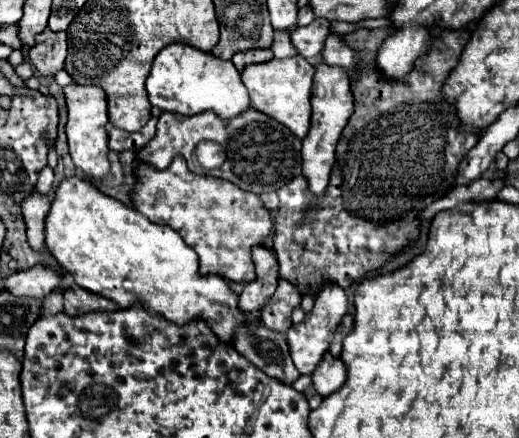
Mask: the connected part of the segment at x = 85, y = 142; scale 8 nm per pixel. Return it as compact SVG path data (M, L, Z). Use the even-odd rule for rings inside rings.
M70 84L64 88L66 94L66 104L68 104L68 124L66 124L66 134L68 134L68 146L70 146L70 156L76 164L76 168L88 176L88 178L106 178L110 174L110 162L108 162L108 132L106 132L106 124L108 124L108 114L106 114L106 94L104 90L100 90L98 86L78 86L78 84Z

